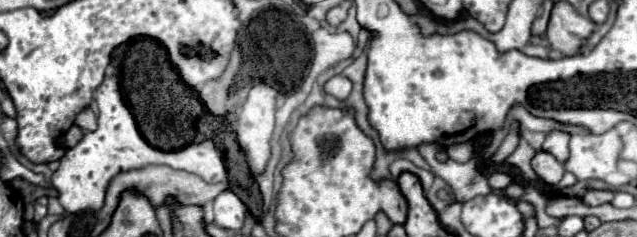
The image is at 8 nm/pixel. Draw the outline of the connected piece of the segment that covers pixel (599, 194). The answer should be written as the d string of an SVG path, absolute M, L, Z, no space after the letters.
M587 191L583 195L583 203L585 205L603 205L603 203L611 203L613 201L613 191Z

